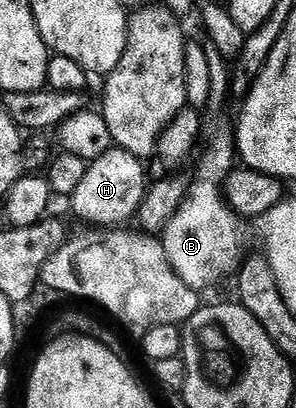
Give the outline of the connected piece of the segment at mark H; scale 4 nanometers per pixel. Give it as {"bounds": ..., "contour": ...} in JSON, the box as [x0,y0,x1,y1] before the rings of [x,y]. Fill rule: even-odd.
{"bounds":[72,146,148,226],"contour":[[[112,146],[100,158],[89,161],[84,178],[79,186],[75,188],[72,195],[74,202],[74,212],[82,220],[87,220],[87,225],[102,226],[98,224],[112,224],[108,226],[122,226],[125,220],[133,221],[138,215],[139,208],[142,207],[142,200],[148,191],[148,174],[142,170],[143,161],[139,157],[128,154],[124,149]]]}

